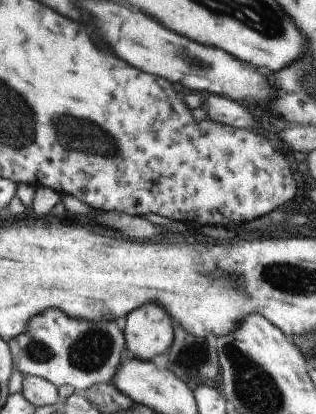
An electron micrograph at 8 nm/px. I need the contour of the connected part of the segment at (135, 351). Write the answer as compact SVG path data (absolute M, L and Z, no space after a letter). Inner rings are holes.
M147 305L133 311L125 321L125 350L134 359L149 361L169 350L173 342L171 319L161 307Z

